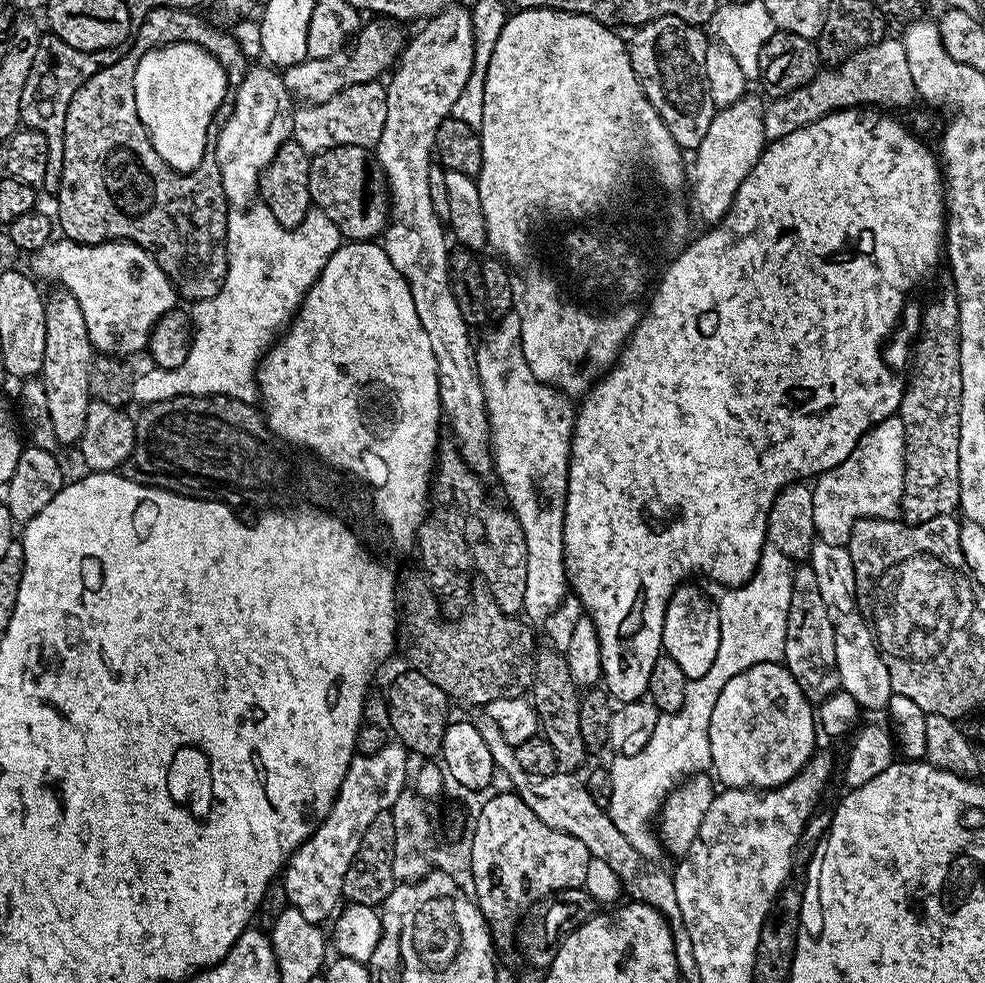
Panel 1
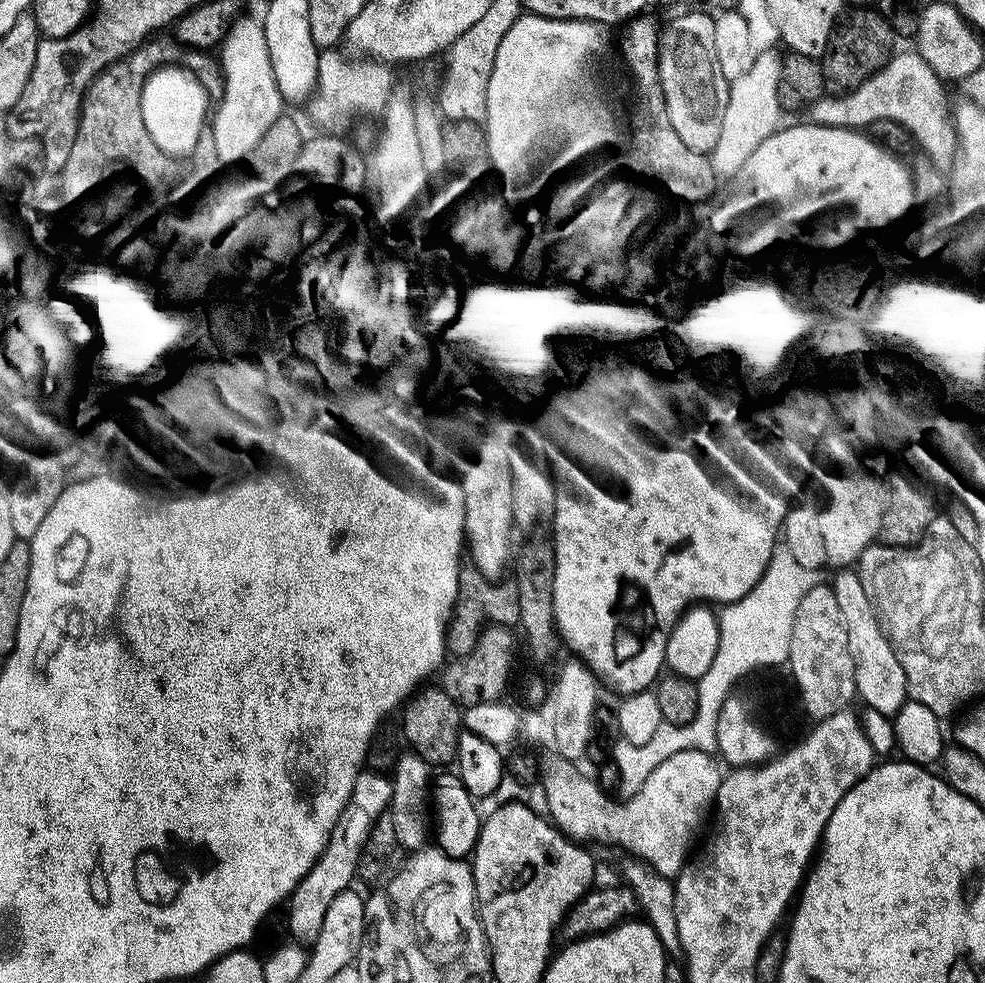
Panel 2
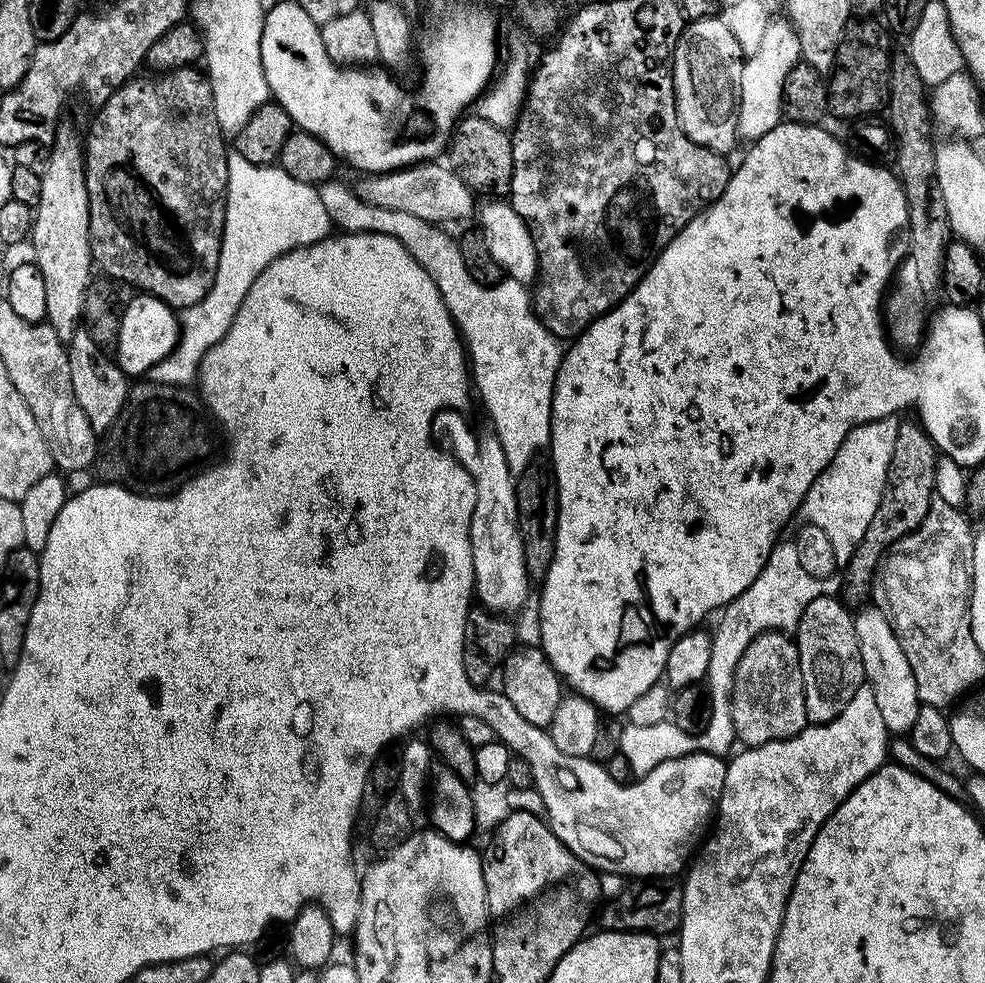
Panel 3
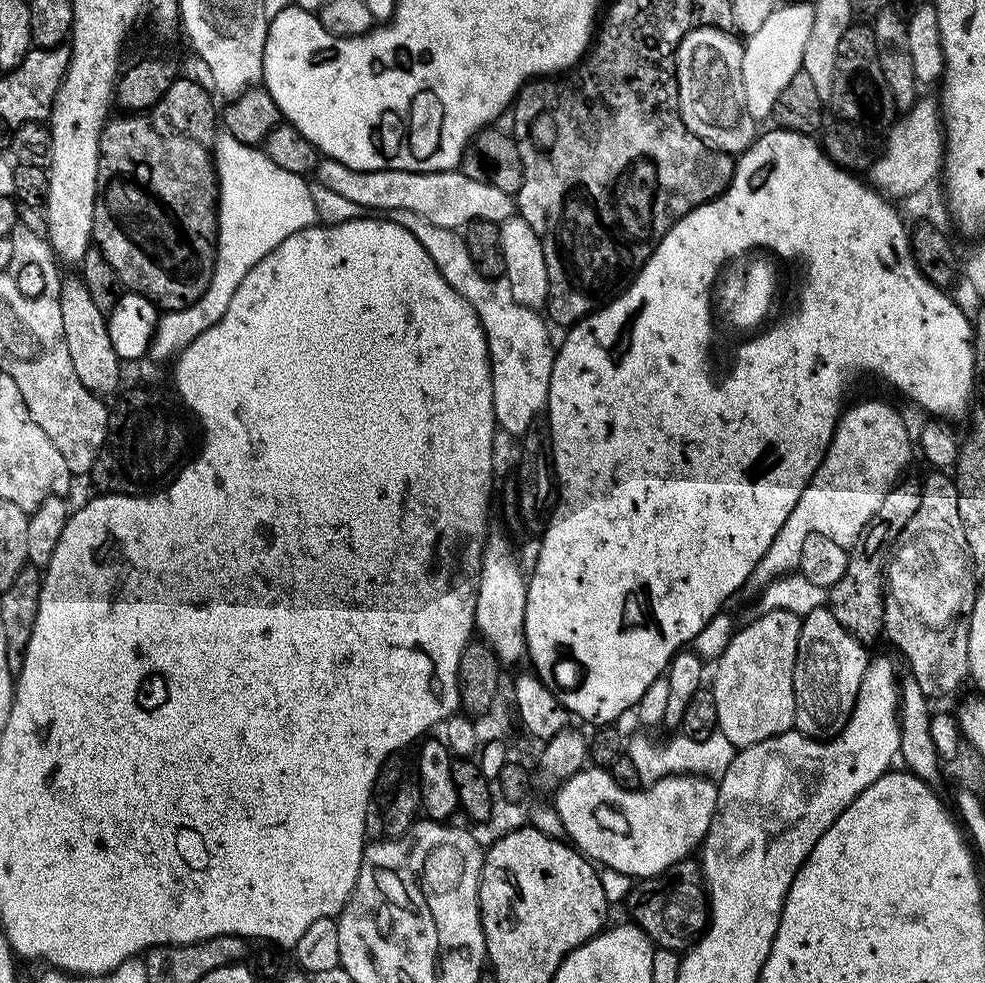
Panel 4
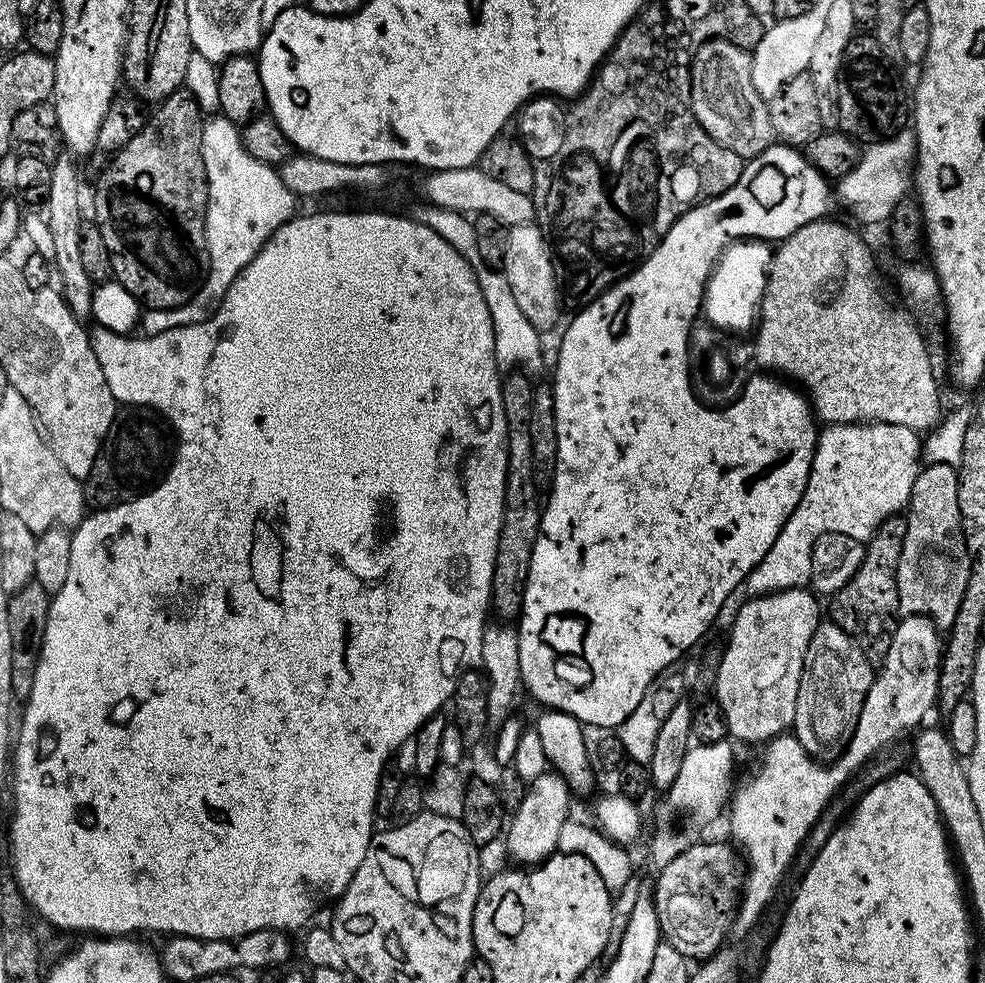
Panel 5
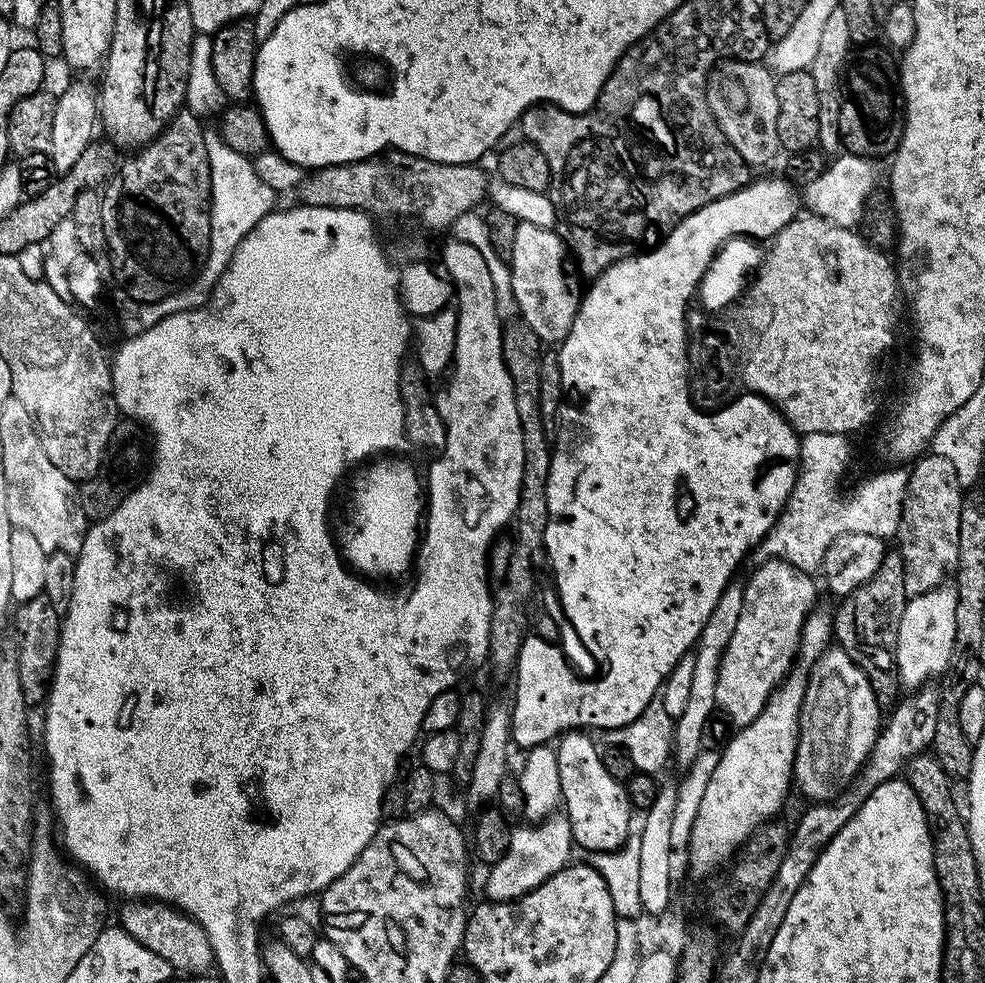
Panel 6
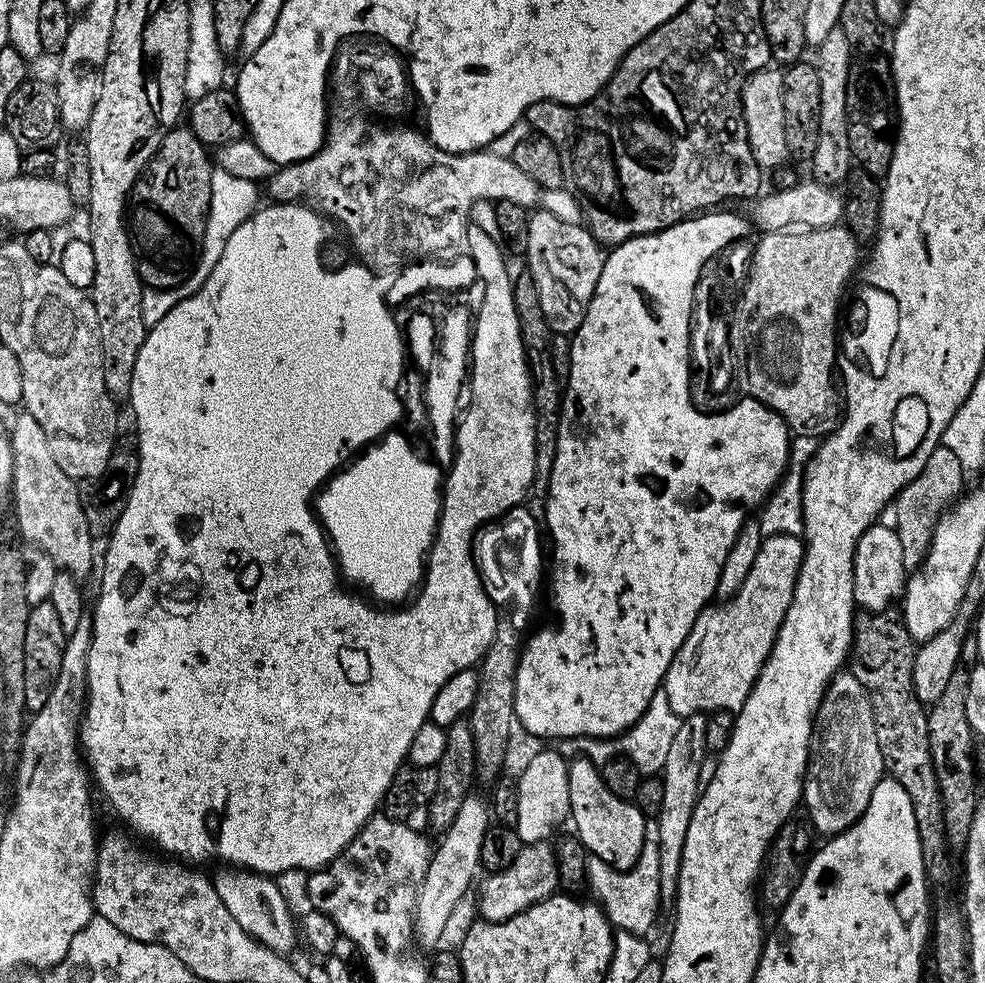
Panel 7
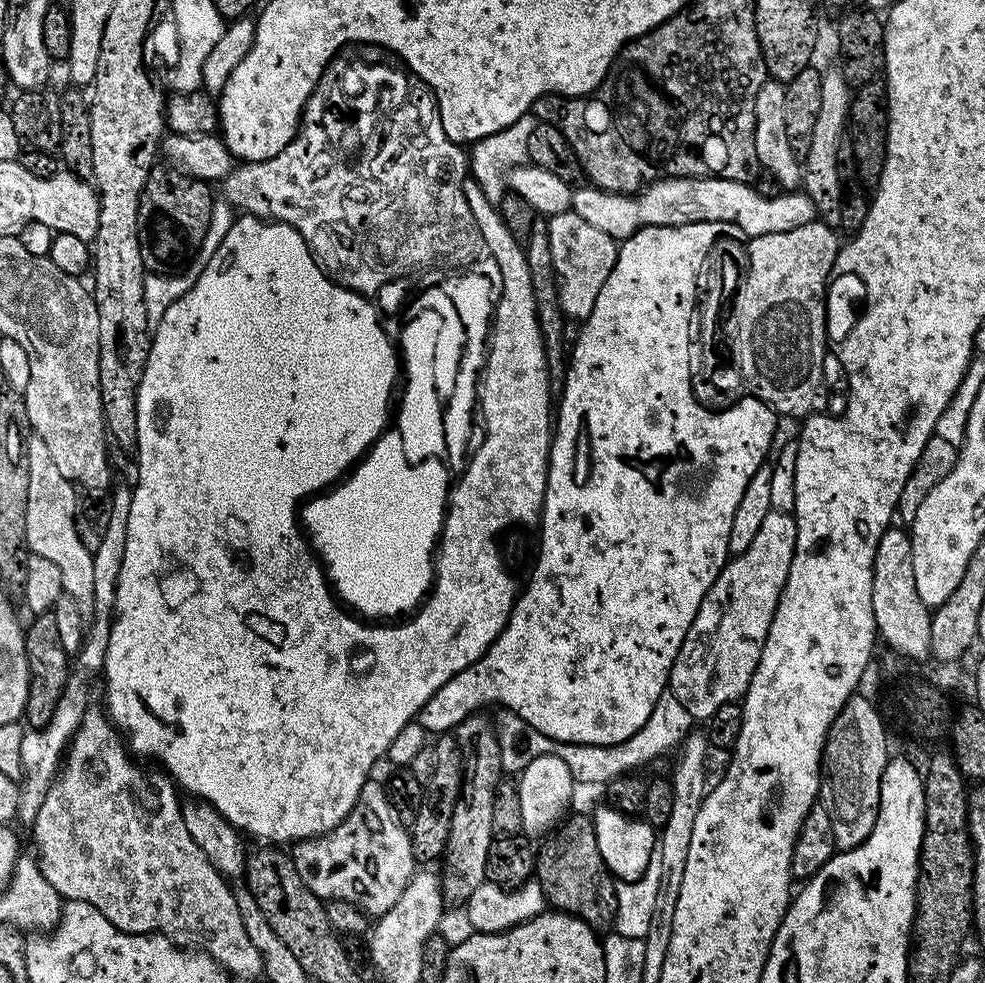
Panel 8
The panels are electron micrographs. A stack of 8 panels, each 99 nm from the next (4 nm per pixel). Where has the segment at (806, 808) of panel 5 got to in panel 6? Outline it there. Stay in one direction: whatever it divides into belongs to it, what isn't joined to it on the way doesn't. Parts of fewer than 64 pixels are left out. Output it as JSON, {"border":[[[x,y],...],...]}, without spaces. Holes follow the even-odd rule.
{"border":[[[941,586],[926,594],[909,599],[902,610],[902,622],[898,622],[896,643],[896,673],[900,676],[900,687],[904,690],[919,690],[929,683],[934,674],[943,672],[950,662],[950,650],[954,647],[954,606],[956,589]]]}

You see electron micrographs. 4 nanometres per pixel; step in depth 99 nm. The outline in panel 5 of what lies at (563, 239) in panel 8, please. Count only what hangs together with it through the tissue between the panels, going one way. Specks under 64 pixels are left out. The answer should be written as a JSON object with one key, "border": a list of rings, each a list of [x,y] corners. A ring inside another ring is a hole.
{"border":[[[535,223],[514,224],[508,228],[506,258],[502,271],[510,282],[510,290],[514,290],[514,302],[518,302],[522,314],[530,318],[530,326],[537,330],[545,330],[544,328],[552,328],[559,322],[562,288],[558,283],[558,268],[544,233]]]}

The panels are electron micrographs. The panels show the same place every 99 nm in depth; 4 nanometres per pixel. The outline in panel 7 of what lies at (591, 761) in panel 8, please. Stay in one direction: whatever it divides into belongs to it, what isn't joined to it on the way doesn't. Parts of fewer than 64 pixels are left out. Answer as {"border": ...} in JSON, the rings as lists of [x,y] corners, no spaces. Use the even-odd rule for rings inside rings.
{"border":[[[662,686],[651,698],[647,710],[640,716],[639,722],[632,725],[625,733],[621,733],[617,737],[605,738],[570,736],[559,741],[558,751],[565,758],[586,757],[597,766],[603,766],[608,760],[625,756],[632,761],[632,764],[638,766],[641,775],[654,776],[663,771],[671,742],[678,734],[681,722],[682,718],[670,708],[670,700]]]}

